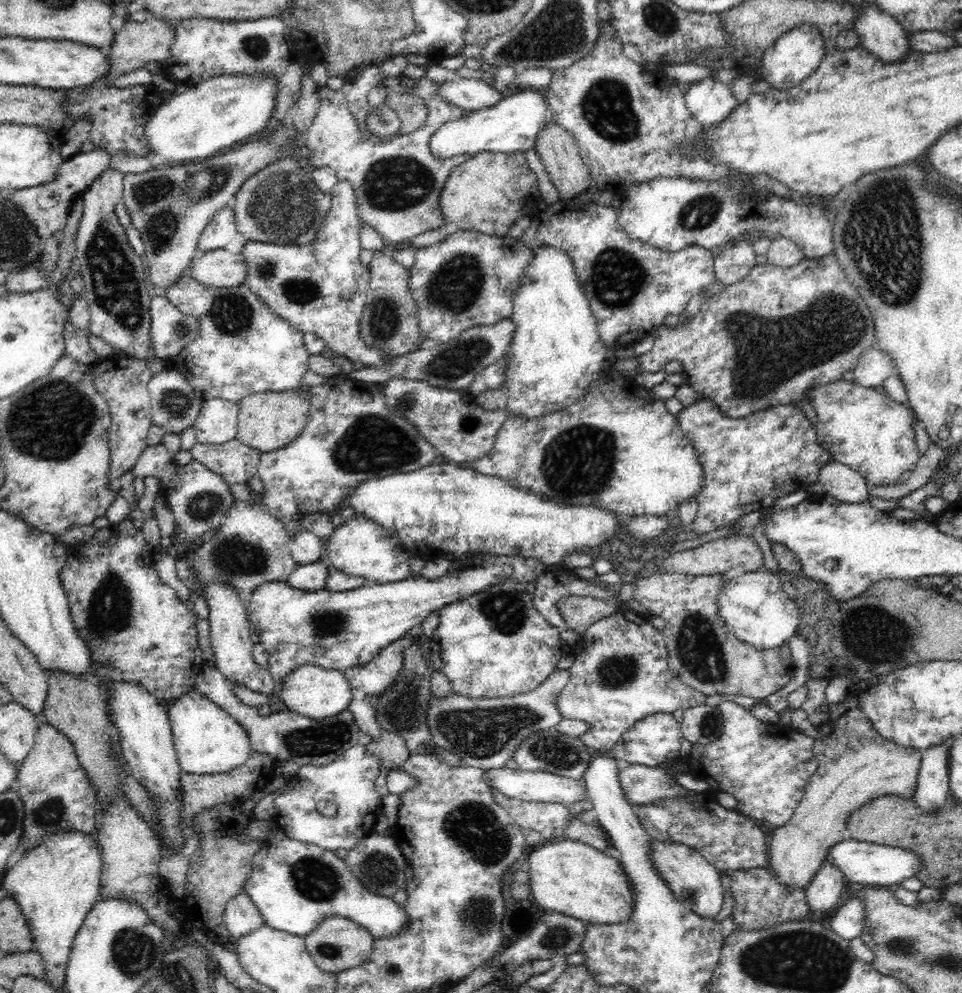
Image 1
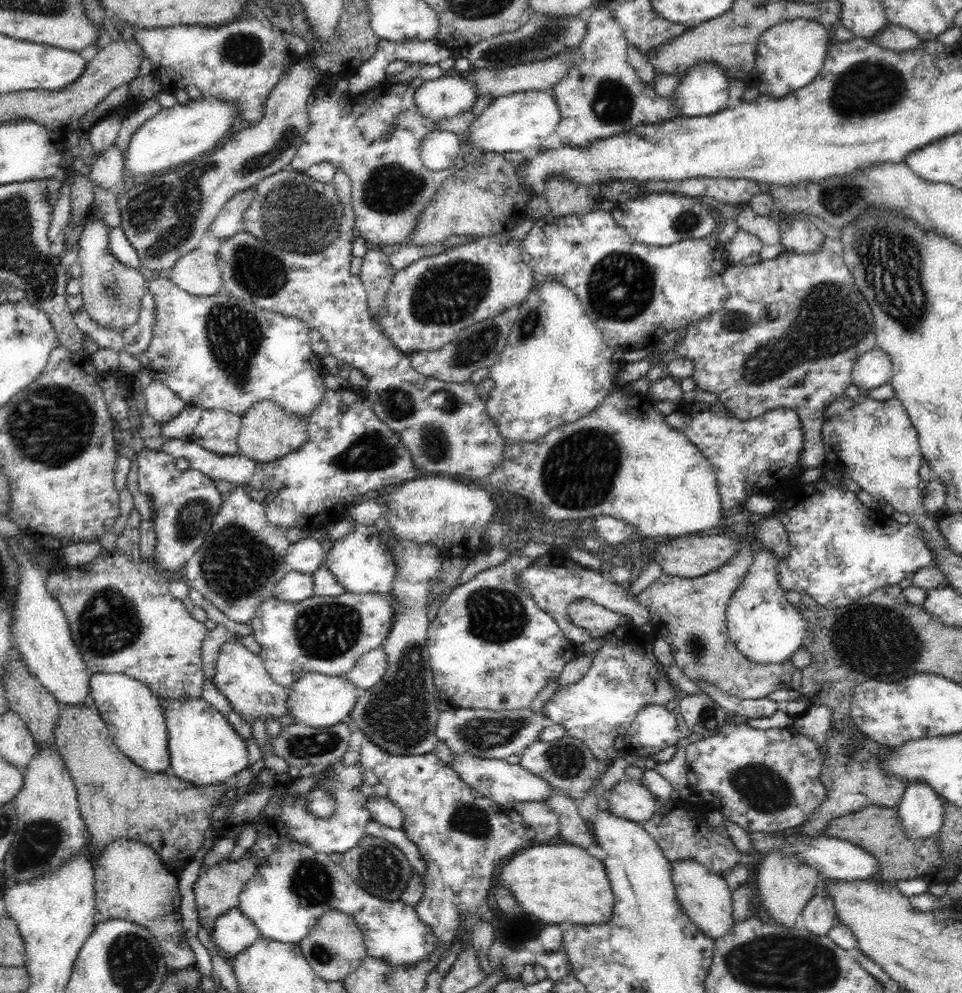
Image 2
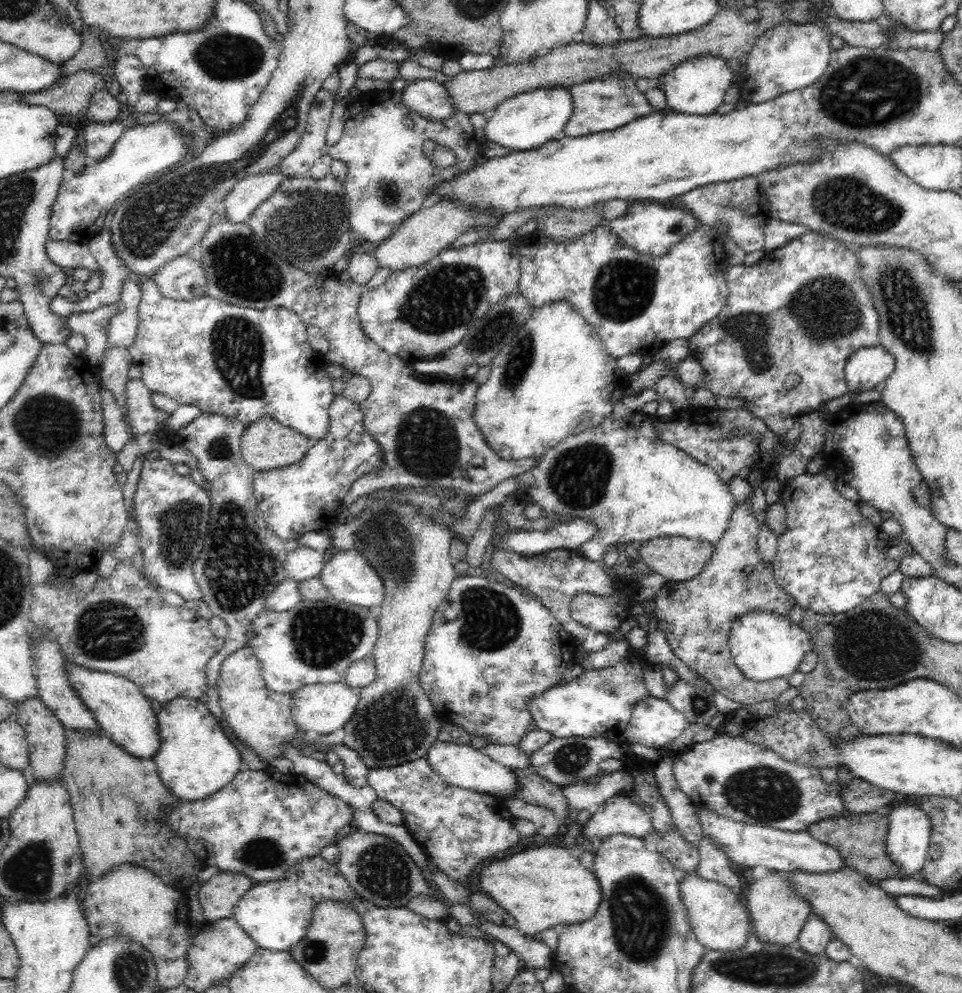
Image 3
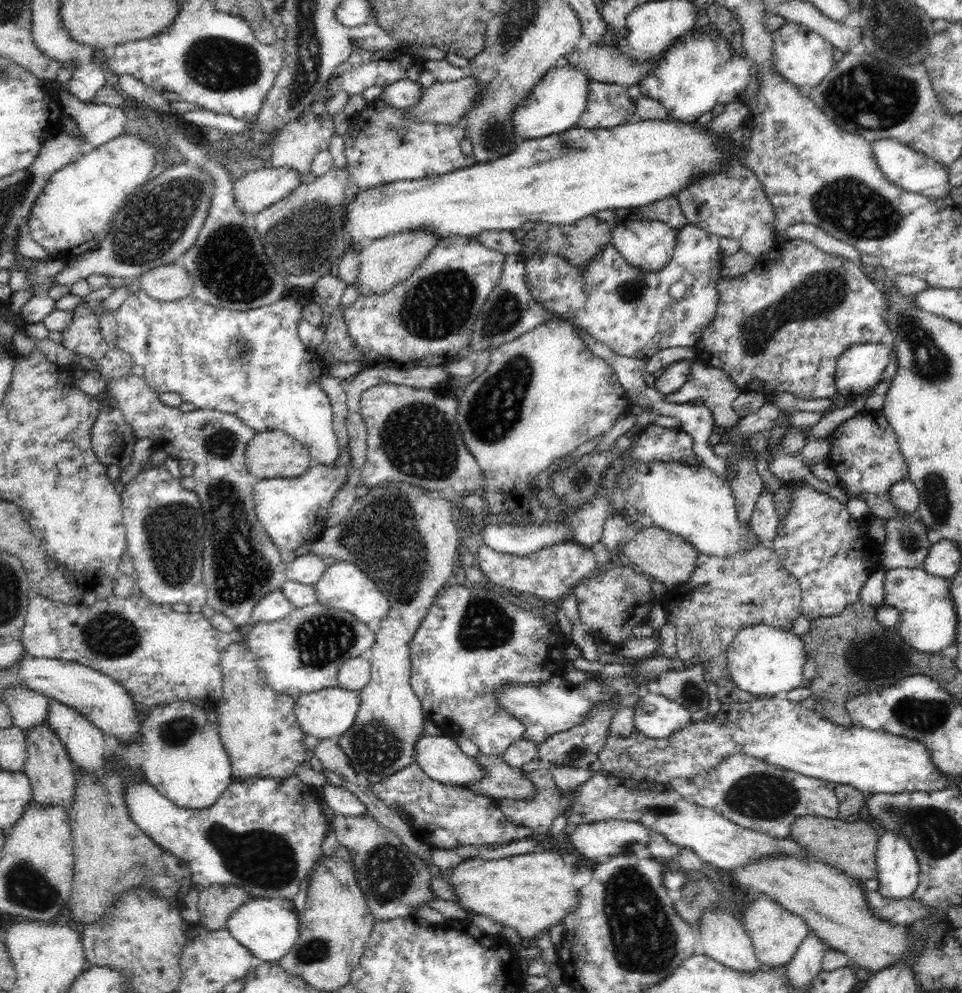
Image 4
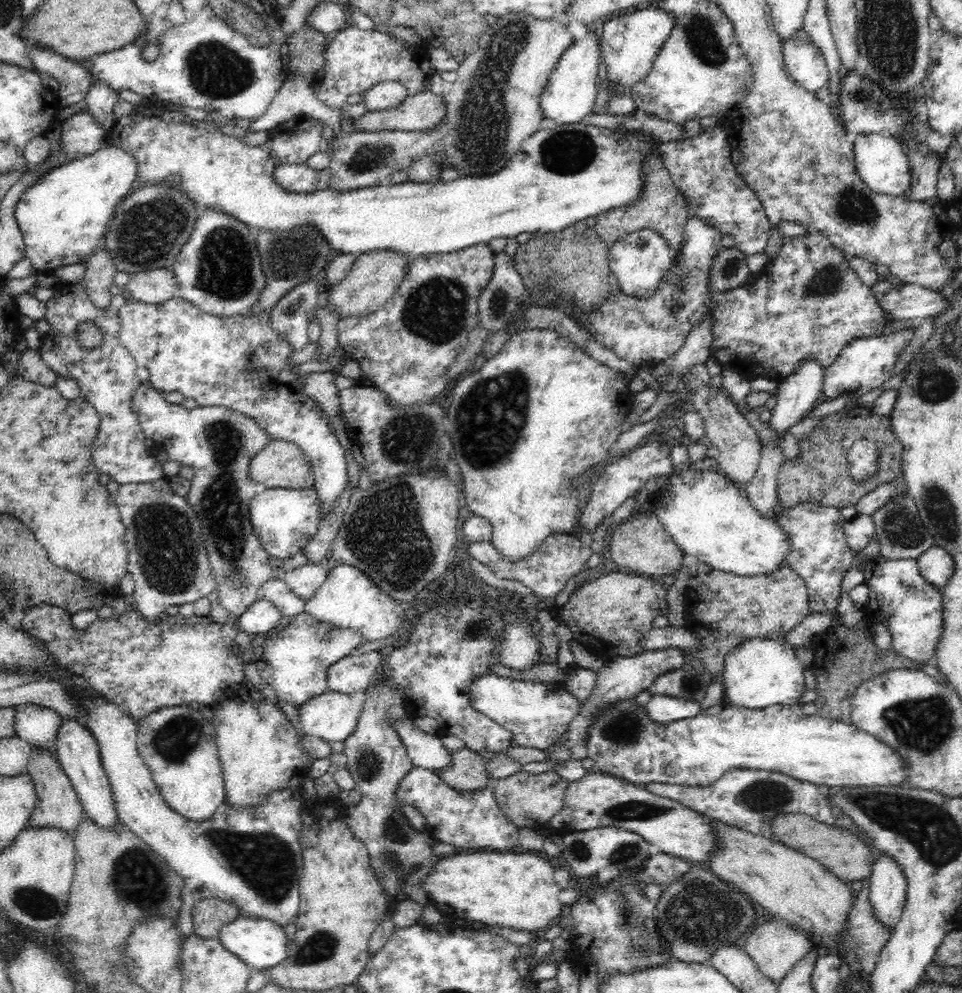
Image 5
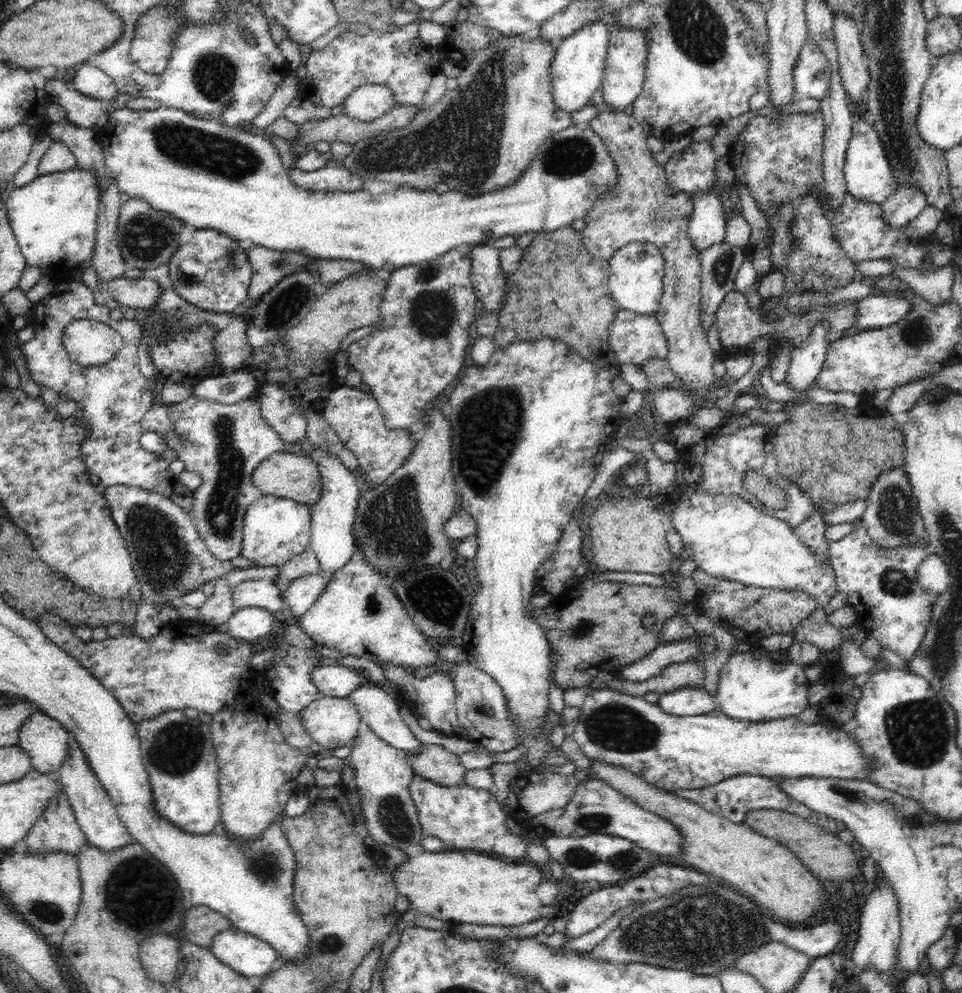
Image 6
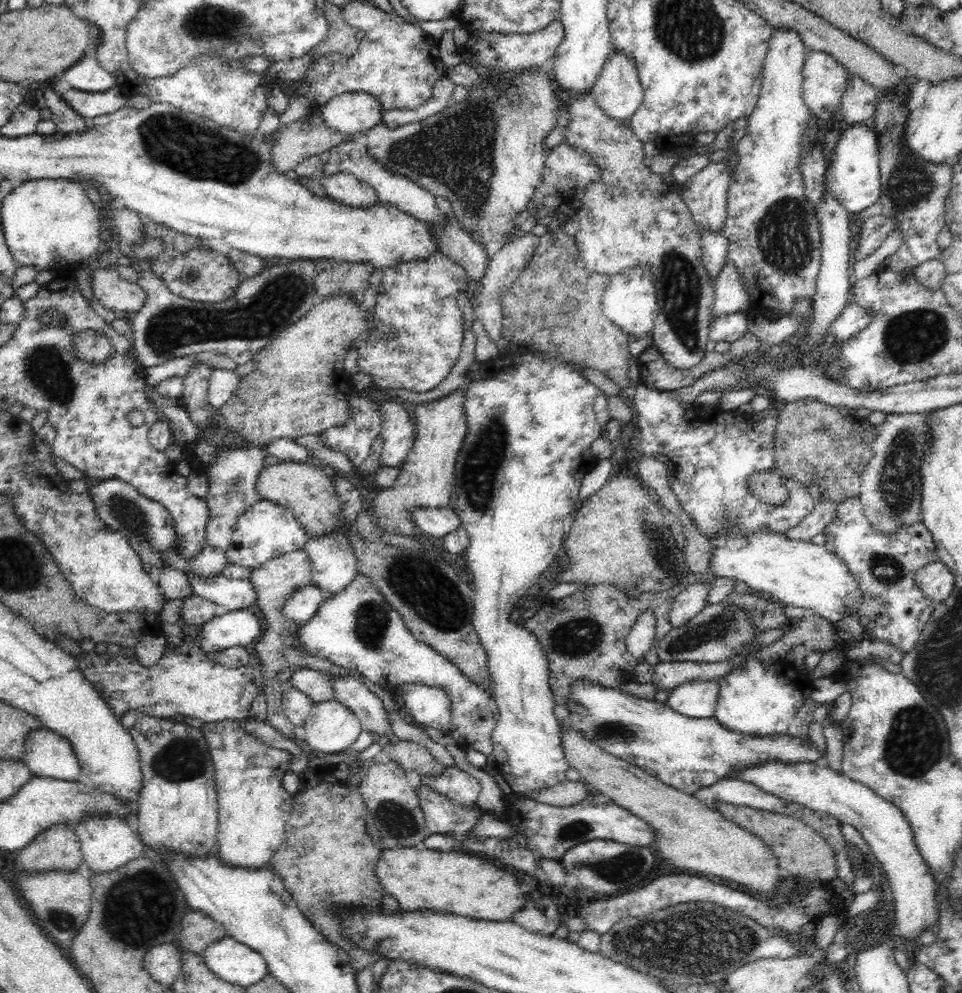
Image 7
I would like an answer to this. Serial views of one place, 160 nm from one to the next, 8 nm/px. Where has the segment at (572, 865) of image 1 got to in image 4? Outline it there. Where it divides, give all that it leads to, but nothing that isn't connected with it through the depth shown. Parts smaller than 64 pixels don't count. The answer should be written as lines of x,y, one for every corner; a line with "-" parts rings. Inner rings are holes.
543,850
543,852
532,852
532,854
520,854
500,860
483,860
482,858
466,859
446,871
445,877
448,883
456,891
456,903
461,908
475,915
486,916
504,927
510,927
520,933
520,945
514,945
514,952
522,948
522,942
536,939
540,933
548,931
578,908
576,892
572,888
574,868
568,868
562,860
562,853
557,851

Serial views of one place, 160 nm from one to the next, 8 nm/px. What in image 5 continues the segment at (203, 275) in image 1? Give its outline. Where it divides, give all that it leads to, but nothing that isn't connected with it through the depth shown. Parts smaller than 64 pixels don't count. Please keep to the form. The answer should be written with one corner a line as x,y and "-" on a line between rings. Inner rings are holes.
172,268
156,269
131,275
123,292
129,300
156,304
172,299
178,286

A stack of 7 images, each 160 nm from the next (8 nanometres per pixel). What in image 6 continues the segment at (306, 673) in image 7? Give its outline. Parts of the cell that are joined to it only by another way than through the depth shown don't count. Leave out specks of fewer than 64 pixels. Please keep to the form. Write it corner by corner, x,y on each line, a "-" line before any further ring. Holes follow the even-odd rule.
326,664
312,669
312,683
322,696
347,697
356,688
370,683
359,669
339,664

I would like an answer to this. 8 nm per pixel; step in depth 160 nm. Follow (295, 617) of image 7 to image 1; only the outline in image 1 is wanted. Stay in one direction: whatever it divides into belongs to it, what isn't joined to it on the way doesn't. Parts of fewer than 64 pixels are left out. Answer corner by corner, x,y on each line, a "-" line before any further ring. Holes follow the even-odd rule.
303,528
289,538
287,548
297,565
306,565
325,557
326,542

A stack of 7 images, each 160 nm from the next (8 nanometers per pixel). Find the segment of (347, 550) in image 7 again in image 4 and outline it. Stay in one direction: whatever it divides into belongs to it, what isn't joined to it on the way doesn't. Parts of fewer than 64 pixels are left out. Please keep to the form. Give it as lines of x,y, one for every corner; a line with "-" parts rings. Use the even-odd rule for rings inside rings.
138,289
128,294
114,312
117,320
115,344
132,357
134,364
144,367
143,377
158,394
174,392
196,409
234,414
256,433
268,430
288,433
288,437
309,450
316,464
332,465
341,452
334,433
332,404
319,385
319,378
328,372
328,367
299,337
301,309
292,297
254,310
230,310
210,306
194,295
175,301
158,301
150,298
145,290

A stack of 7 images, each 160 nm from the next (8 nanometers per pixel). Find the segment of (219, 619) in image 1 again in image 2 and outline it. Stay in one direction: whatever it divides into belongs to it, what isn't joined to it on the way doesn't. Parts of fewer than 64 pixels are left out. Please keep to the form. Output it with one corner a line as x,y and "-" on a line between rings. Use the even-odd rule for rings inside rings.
231,633
222,644
214,676
214,685
220,689
231,708
241,714
248,724
254,724
256,718
268,721
268,718
273,717
281,721
286,715
289,688
272,681
265,669
263,658
244,647
235,634

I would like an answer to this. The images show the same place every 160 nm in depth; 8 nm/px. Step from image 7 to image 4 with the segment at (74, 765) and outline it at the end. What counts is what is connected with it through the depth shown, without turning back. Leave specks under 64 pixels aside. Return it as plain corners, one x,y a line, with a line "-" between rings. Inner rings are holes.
10,687
2,698
8,703
12,724
22,730
30,730
48,718
48,698
25,687

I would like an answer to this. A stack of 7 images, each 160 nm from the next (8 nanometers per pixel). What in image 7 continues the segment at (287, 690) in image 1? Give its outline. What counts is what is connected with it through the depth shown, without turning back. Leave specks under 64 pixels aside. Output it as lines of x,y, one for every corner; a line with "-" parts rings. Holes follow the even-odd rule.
335,698
314,703
303,725
312,752
332,754
356,742
363,731
361,726
358,716

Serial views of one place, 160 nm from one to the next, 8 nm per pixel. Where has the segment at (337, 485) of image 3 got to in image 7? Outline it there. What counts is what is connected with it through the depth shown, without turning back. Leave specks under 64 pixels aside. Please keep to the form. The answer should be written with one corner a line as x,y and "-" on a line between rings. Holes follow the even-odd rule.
260,499
249,506
238,518
230,548
226,549
227,562
255,569
271,558
305,549
308,536
303,526
287,508
275,502

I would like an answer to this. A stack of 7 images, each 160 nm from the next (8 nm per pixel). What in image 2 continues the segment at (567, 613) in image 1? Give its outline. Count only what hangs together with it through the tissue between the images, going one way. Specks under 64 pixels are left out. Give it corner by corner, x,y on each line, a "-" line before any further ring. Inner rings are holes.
590,599
570,602
567,609
570,620
588,630
590,638
600,638
620,625
620,614

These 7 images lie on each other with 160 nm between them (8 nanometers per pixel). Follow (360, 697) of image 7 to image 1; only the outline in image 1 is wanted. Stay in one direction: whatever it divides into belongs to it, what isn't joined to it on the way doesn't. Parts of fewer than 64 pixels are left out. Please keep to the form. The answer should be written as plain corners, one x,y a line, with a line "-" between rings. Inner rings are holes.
496,767
483,769
483,781
488,783
491,788
495,788
500,794
506,794
508,798
518,798
526,802
556,802
571,806
574,802
589,798
583,779
574,780
548,772

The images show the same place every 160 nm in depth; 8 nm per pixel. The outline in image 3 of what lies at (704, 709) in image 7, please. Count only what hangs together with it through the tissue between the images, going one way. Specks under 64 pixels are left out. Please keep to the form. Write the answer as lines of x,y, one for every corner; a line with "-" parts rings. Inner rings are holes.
643,696
632,709
625,741
638,742
651,749
662,750
665,744
678,738
688,726
684,714
666,699

